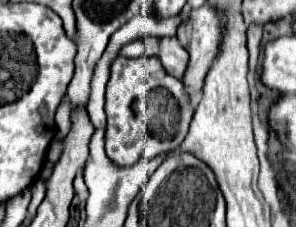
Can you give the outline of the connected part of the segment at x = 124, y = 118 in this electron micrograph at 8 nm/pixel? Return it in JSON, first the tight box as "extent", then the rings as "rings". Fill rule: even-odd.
{"extent":[105,55,193,167],"rings":[[[119,55],[111,63],[111,77],[109,77],[107,95],[105,95],[105,115],[107,115],[107,125],[105,125],[107,157],[117,165],[125,167],[139,161],[147,143],[149,143],[151,157],[165,151],[175,151],[181,145],[181,139],[187,135],[187,121],[191,123],[193,105],[187,103],[181,81],[169,75],[165,69],[161,69],[161,63],[157,57],[129,59]],[[157,87],[163,89],[163,101],[161,105],[153,107],[153,113],[151,113],[153,119],[151,115],[147,119],[143,117],[143,113],[135,109],[135,105],[139,103],[139,99],[147,97]]]}

